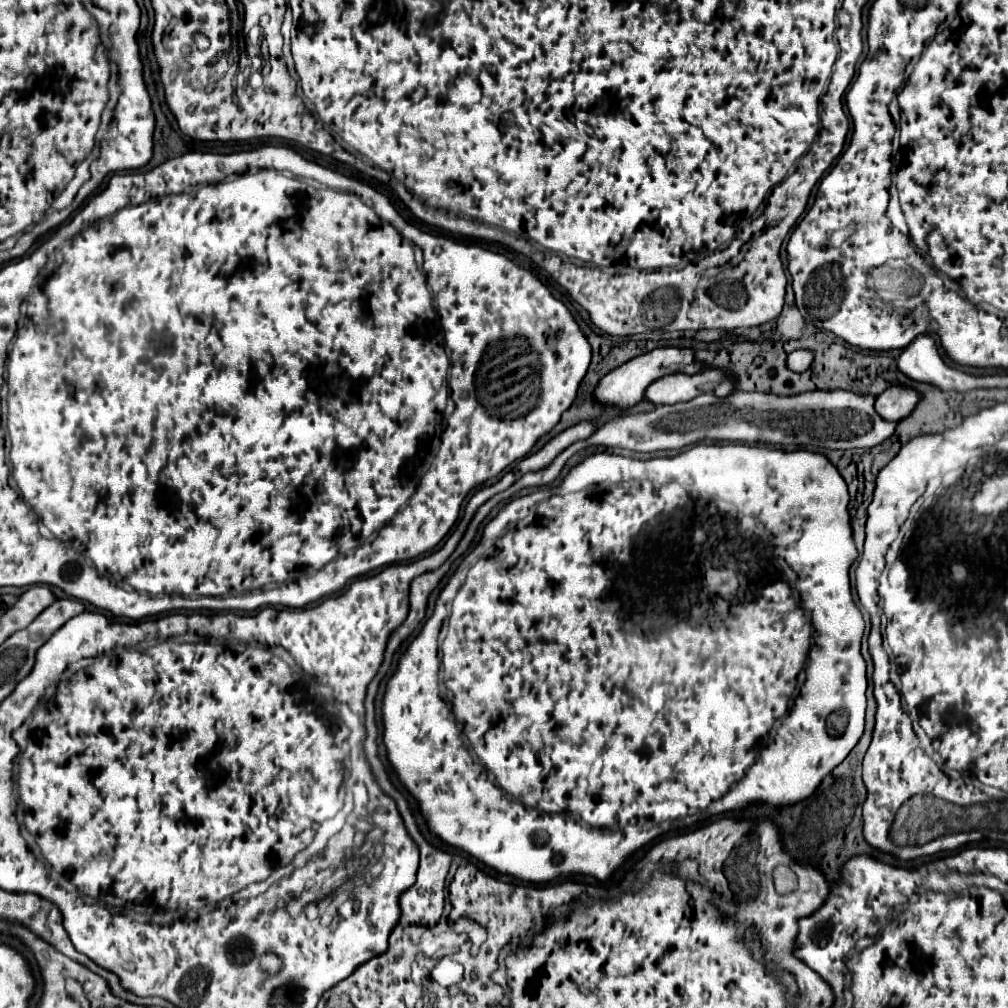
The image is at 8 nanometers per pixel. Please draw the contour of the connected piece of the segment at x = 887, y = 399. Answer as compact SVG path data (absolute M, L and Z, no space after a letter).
M890 387L876 397L876 413L888 421L900 421L912 413L916 399L920 393L910 387Z

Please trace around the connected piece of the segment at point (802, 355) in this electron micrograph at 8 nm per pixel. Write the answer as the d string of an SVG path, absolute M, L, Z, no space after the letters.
M798 349L798 351L794 351L794 353L788 355L786 363L788 363L788 369L792 369L796 373L802 373L802 371L806 371L810 367L812 353L806 351L806 349Z

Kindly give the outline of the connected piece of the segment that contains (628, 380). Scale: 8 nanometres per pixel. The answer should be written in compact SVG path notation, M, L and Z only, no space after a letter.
M674 347L654 349L650 353L644 353L644 355L638 355L630 361L626 361L624 365L612 369L606 377L602 377L598 387L594 389L594 399L596 399L596 403L600 403L604 407L618 407L618 409L626 411L626 409L634 407L638 401L642 401L644 391L650 383L654 383L662 375L668 375L666 367L670 367L670 365L676 365L678 373L698 373L700 371L690 349L674 349Z

